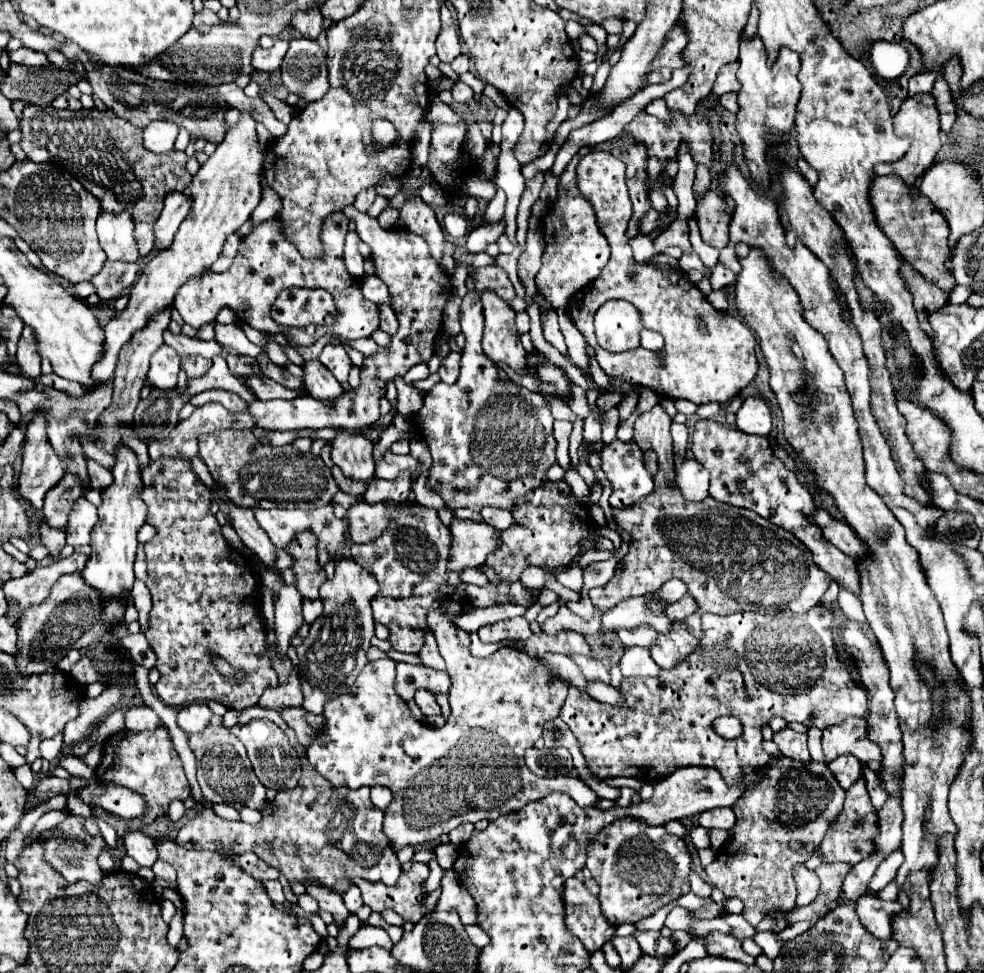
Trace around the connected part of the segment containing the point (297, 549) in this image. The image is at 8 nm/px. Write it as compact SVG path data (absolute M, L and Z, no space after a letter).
M299 531L297 537L289 543L285 549L293 557L293 567L291 571L295 573L297 579L297 589L303 597L307 599L317 599L319 597L319 587L327 579L325 571L319 567L317 561L317 537L315 533Z

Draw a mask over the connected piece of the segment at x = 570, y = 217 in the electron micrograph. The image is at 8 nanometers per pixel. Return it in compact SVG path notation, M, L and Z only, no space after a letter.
M567 165L559 181L559 199L543 217L545 253L543 265L535 277L539 293L551 301L555 309L565 307L567 301L591 281L595 281L611 255L609 243L603 233L597 233L597 217L589 201L579 195L577 187L577 165Z

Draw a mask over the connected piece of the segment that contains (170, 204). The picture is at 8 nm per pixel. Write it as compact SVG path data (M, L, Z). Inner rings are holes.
M171 193L165 199L165 207L161 217L155 223L155 251L165 251L181 225L181 221L189 213L189 199L183 193Z

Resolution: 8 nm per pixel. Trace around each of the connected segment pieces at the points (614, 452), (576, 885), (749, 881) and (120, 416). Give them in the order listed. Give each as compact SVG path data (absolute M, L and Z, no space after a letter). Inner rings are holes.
M615 439L603 447L599 459L601 469L613 487L613 493L609 497L611 507L631 507L635 501L653 491L655 485L643 467L643 451L637 447L637 443L623 443Z
M575 877L565 883L565 925L575 937L581 939L581 943L585 945L585 949L589 953L599 951L615 935L615 927L601 913L599 899L595 895L591 895L587 891L587 887L581 881L577 881Z
M789 757L773 761L757 787L733 805L737 823L731 839L719 847L715 861L705 869L709 883L725 897L739 897L745 905L743 917L757 925L769 911L791 911L795 907L793 867L805 863L819 847L829 823L841 813L845 791L837 785L827 763L801 763Z
M171 307L153 315L147 325L139 331L133 333L131 341L121 349L119 353L119 363L117 363L117 369L115 369L115 389L113 389L113 403L103 411L103 415L99 417L99 433L101 433L101 441L105 443L97 443L99 449L107 451L107 453L113 453L115 451L115 445L119 445L121 441L121 433L119 433L119 427L121 425L131 425L133 423L133 411L139 403L139 391L141 387L145 385L145 373L149 369L149 357L163 345L163 331L169 327L171 323Z

